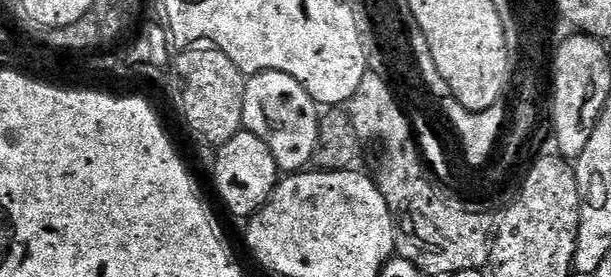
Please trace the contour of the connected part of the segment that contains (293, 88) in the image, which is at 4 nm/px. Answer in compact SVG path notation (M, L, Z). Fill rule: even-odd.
M285 72L259 73L255 80L257 85L254 88L254 100L261 112L261 117L258 122L249 123L249 131L257 135L265 135L267 144L276 155L279 169L288 174L295 174L313 161L319 147L320 106L305 90L303 84Z

